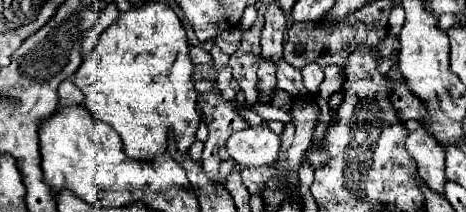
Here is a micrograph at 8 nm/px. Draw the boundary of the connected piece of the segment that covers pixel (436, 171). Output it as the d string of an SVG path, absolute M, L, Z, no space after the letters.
M422 128L408 134L406 148L410 156L414 156L418 164L418 174L422 176L426 186L432 192L438 192L444 196L444 184L446 184L444 148L434 138L430 138L430 134L424 132Z

